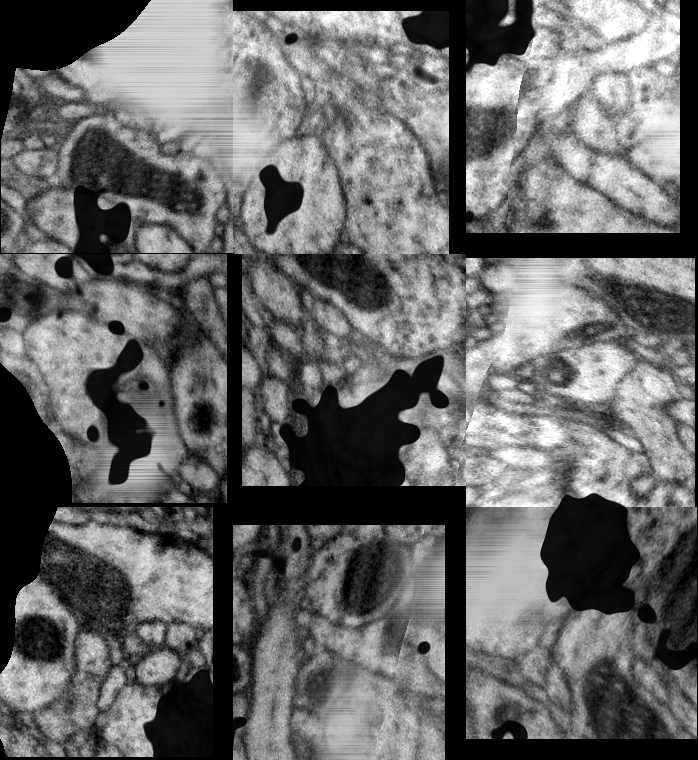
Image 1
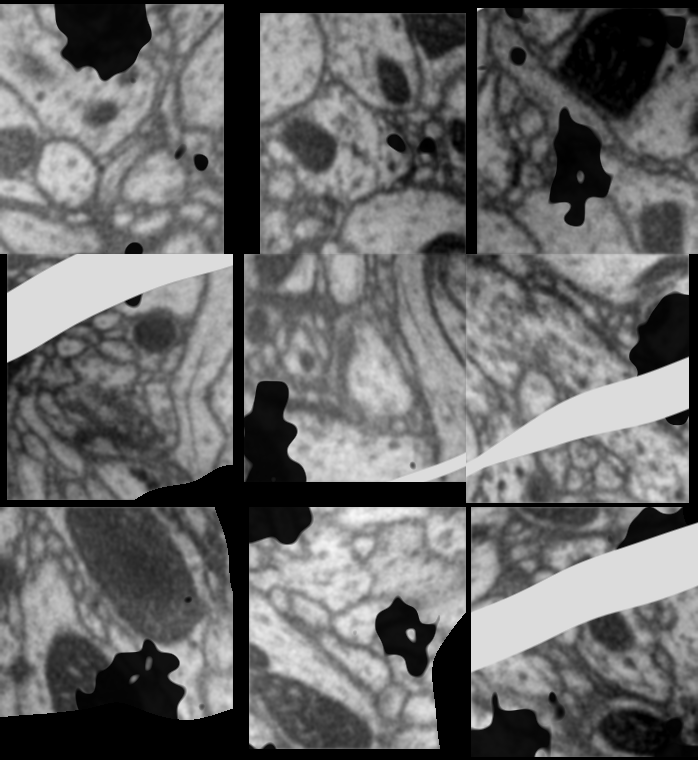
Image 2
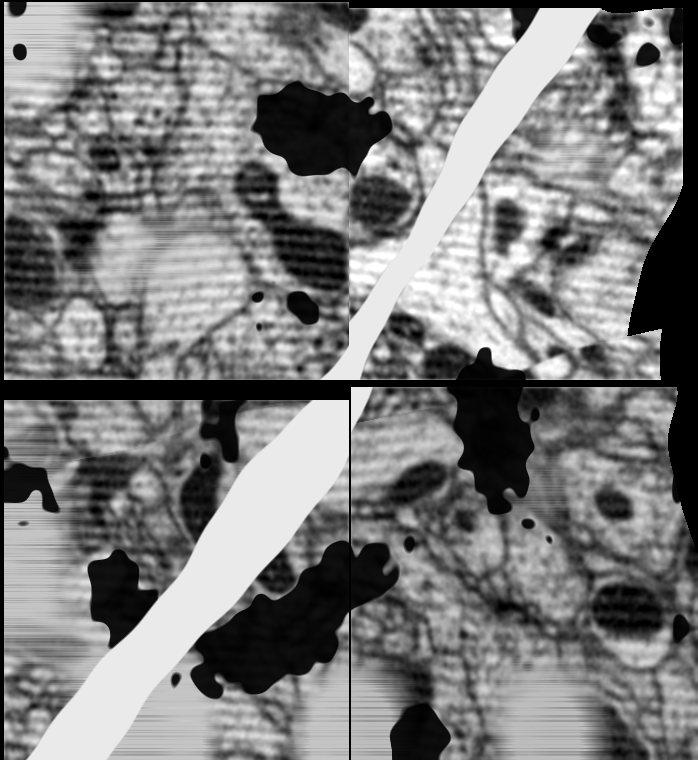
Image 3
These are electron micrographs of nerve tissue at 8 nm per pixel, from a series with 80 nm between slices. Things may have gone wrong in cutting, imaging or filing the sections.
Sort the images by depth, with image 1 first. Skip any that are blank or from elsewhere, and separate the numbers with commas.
1, 2, 3

